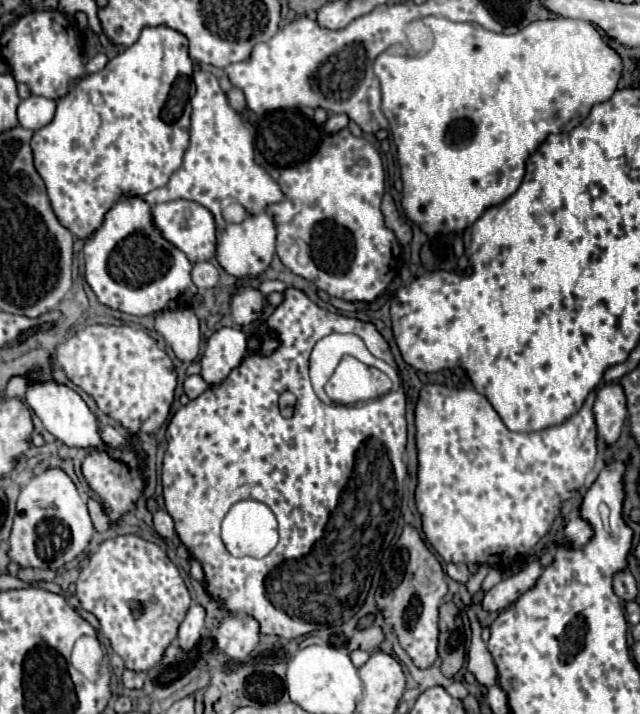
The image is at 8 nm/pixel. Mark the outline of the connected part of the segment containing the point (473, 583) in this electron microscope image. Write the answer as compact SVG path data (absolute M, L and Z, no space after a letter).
M480 567L478 569L478 573L476 575L472 575L470 579L468 579L468 583L466 583L466 589L468 589L468 593L476 593L478 589L480 589L480 583L482 583L482 579L486 577L486 573L488 573L488 567Z

